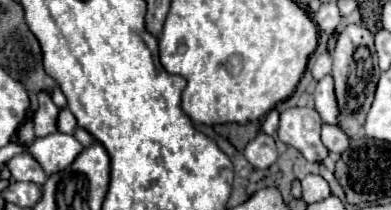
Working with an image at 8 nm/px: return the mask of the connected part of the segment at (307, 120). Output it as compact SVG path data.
M288 108L280 112L278 138L298 148L306 160L324 160L328 150L320 142L320 124L322 118L314 108Z

